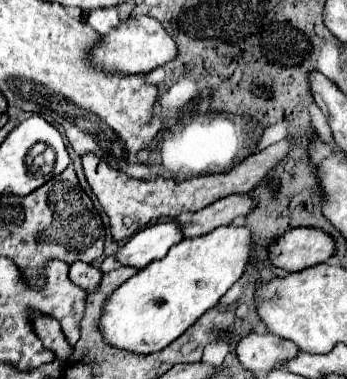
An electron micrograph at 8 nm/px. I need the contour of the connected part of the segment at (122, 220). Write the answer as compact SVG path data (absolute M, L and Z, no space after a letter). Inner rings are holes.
M282 139L274 145L270 145L268 149L264 149L262 153L246 157L242 163L238 163L234 169L230 169L226 173L192 177L186 181L174 181L174 179L162 179L162 177L158 177L154 181L134 179L134 177L128 177L126 173L110 167L102 159L98 159L96 155L82 155L82 167L84 167L84 175L86 175L90 189L94 191L100 205L104 207L104 211L110 217L114 241L126 241L136 231L140 231L144 225L150 225L152 221L156 221L160 217L176 217L176 215L186 213L186 211L198 211L198 209L222 199L226 195L232 195L232 193L242 193L242 195L248 193L252 187L256 187L262 181L262 177L280 159L286 157L290 147L292 147L290 141Z

